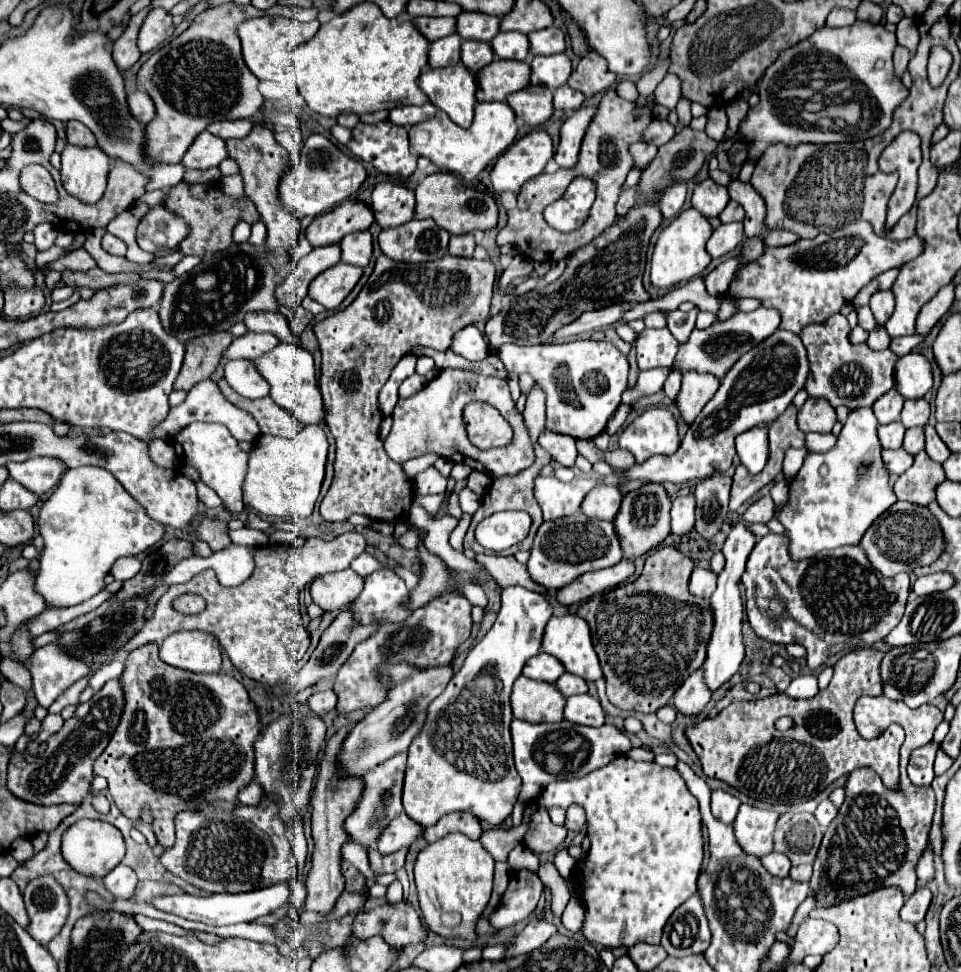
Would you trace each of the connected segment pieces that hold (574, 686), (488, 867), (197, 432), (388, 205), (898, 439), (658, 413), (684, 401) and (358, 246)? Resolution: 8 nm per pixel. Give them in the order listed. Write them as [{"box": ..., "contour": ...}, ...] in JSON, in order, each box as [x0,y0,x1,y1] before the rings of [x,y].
[{"box":[555,673,587,697],"contour":[[[563,673],[563,677],[559,677],[559,681],[555,685],[563,693],[563,697],[587,693],[587,683],[581,677],[575,677],[571,673]]]},{"box":[415,833,495,939],"contour":[[[451,833],[421,849],[415,863],[415,885],[427,929],[445,939],[475,939],[475,923],[491,897],[494,867],[495,861],[487,849],[461,833]]]},{"box":[171,423,247,513],"contour":[[[189,423],[171,441],[177,457],[185,465],[199,471],[199,479],[223,499],[225,507],[229,511],[241,513],[245,507],[241,501],[241,489],[247,471],[247,453],[239,449],[237,439],[229,433],[229,429],[219,423]]]},{"box":[371,183,415,229],"contour":[[[379,183],[373,189],[371,209],[381,229],[411,221],[415,212],[415,194],[397,183]]]},{"box":[879,421,905,449],"contour":[[[899,421],[879,427],[879,441],[883,449],[899,449],[903,443],[903,433],[905,433],[905,427]]]},{"box":[619,409,679,461],"contour":[[[649,409],[639,415],[619,437],[619,445],[635,455],[635,461],[661,453],[671,455],[679,447],[677,423],[667,409]]]},{"box":[675,373,719,425],"contour":[[[685,373],[681,391],[675,397],[675,403],[679,407],[679,413],[687,425],[695,421],[695,417],[701,413],[701,409],[707,405],[707,401],[715,395],[715,389],[719,389],[719,379],[711,373]]]},{"box":[339,231,373,267],"contour":[[[369,231],[349,233],[347,237],[343,237],[339,245],[341,245],[341,261],[357,267],[365,267],[373,255],[373,241]]]}]

